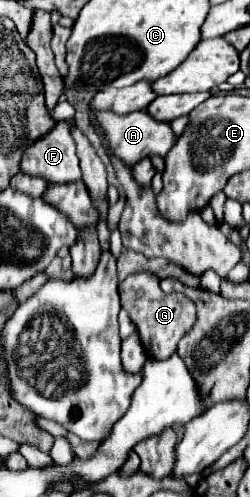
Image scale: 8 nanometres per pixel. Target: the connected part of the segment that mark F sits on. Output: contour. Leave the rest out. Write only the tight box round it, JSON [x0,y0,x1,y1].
[21,121,81,183]

